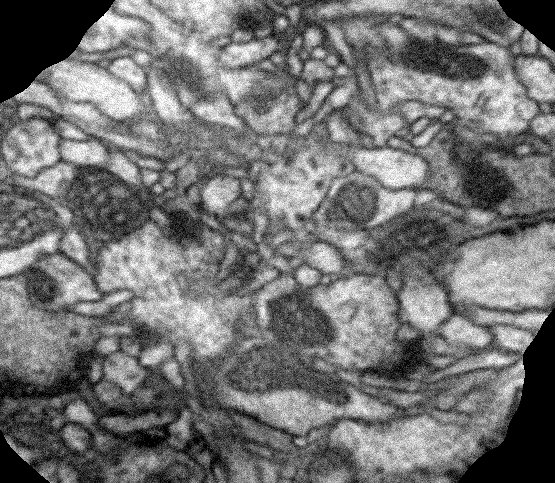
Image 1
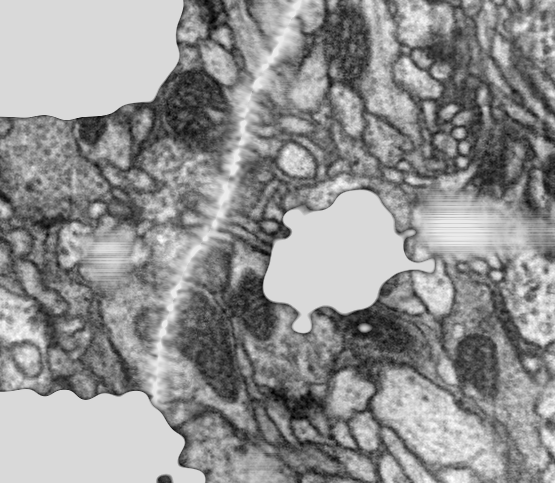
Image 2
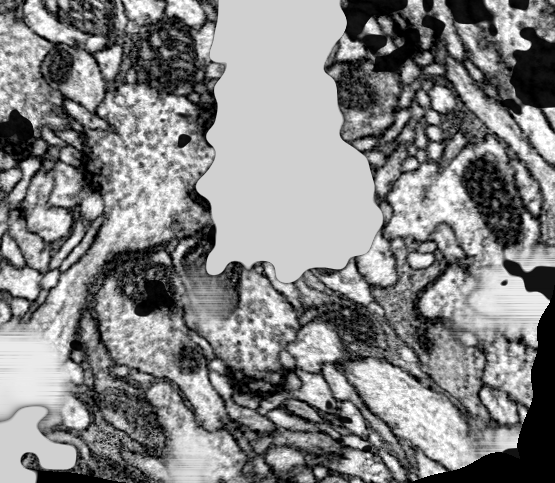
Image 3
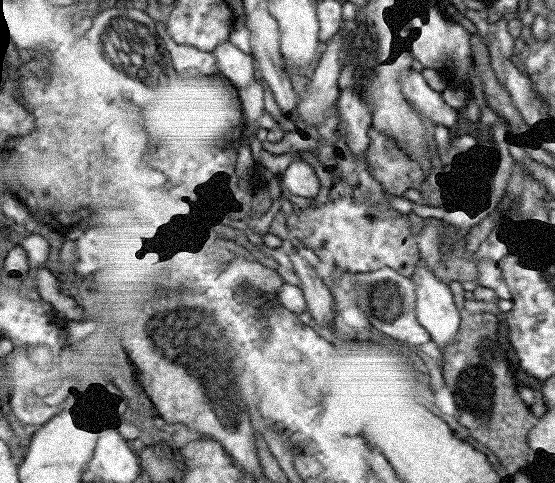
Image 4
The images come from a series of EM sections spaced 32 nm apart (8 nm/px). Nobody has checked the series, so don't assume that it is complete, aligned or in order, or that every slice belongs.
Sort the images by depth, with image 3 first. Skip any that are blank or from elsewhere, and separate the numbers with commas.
3, 1, 4, 2

